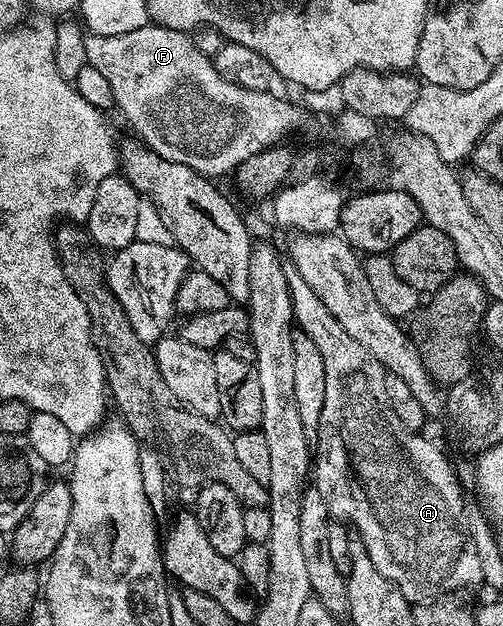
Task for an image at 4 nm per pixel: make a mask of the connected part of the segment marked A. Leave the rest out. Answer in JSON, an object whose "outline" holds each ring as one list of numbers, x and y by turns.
{"outline":[[296,273,289,275,289,292,293,302,293,317,296,326,303,333,307,333,307,337,311,337,311,341,315,341,319,353,323,356,323,369,327,372,327,394,323,397,323,417,319,417,319,425,315,432,315,462,311,467,311,479,312,482,317,482,314,483,315,490,328,503,330,516,337,521,344,520,356,534,357,531,361,534,358,535,360,542,364,543,365,551,374,562,375,569,379,569,379,573,383,573,383,577,387,577,400,589,410,605,430,603,431,600,448,596,450,593,461,593,464,587,478,586,480,588,483,583,483,565,479,563,479,552,475,550,475,541,471,537,471,529,466,515,465,495,461,492,461,483,457,480,457,475,453,472,448,457,431,440,424,439,424,434,406,431,404,425,399,421,399,417,395,417,395,409,391,409,391,397,387,397,385,366,364,345,359,345,359,341,352,339,343,329,343,325,339,325,339,321,335,321,335,317,331,315,331,309,327,309,327,305,319,299,319,293,315,293,315,289,311,289,311,285,307,285,307,281]]}

